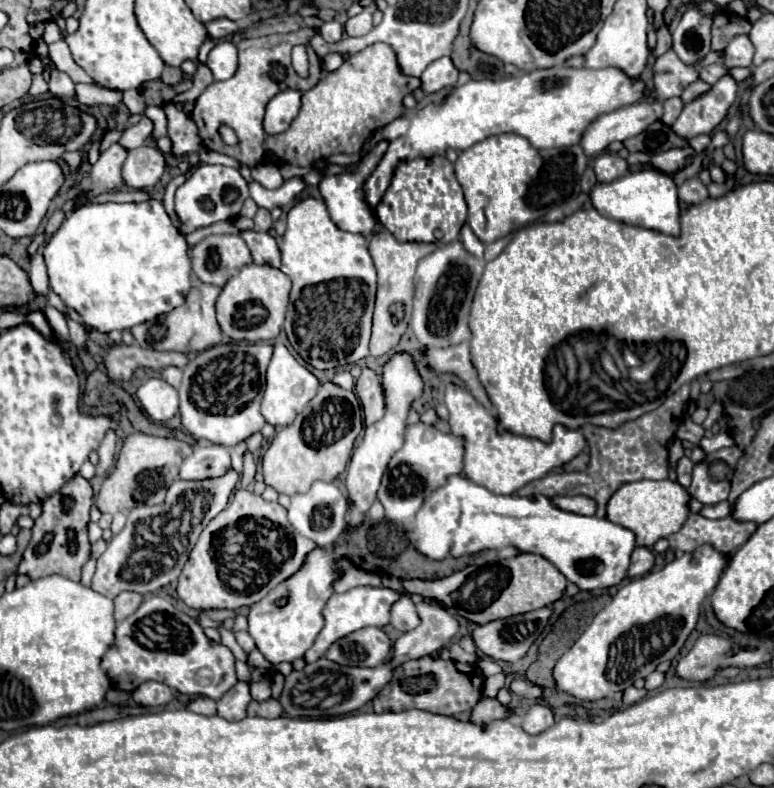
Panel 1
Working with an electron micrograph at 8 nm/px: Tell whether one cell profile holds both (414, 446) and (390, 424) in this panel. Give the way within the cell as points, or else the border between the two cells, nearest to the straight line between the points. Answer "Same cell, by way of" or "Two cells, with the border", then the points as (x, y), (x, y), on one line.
Two cells, with the border (377, 499), (377, 493), (388, 462), (404, 445), (406, 430)

